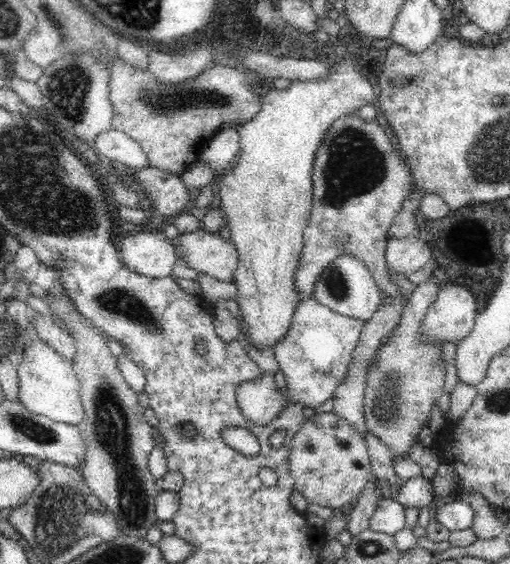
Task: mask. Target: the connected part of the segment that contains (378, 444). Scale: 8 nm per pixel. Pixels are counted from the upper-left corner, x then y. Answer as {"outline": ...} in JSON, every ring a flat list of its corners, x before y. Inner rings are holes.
{"outline":[[367,432,364,442,368,448,372,477,391,483,395,489,403,482,393,471,393,452,375,434]]}

